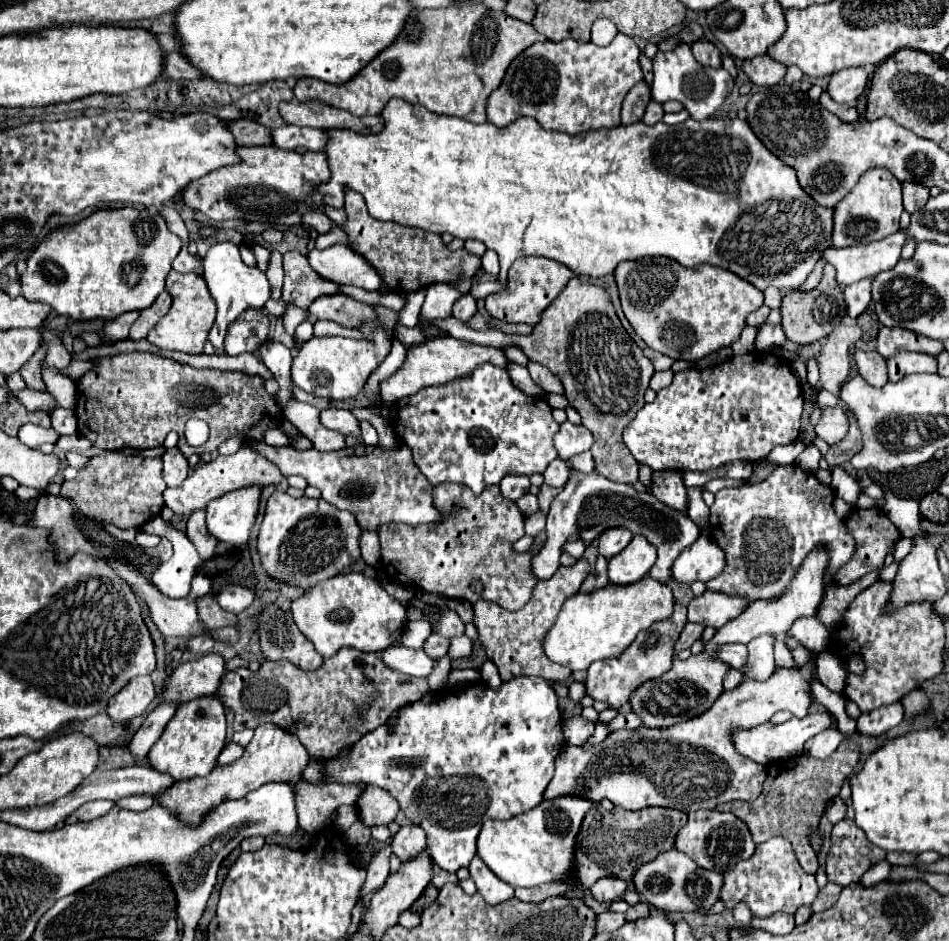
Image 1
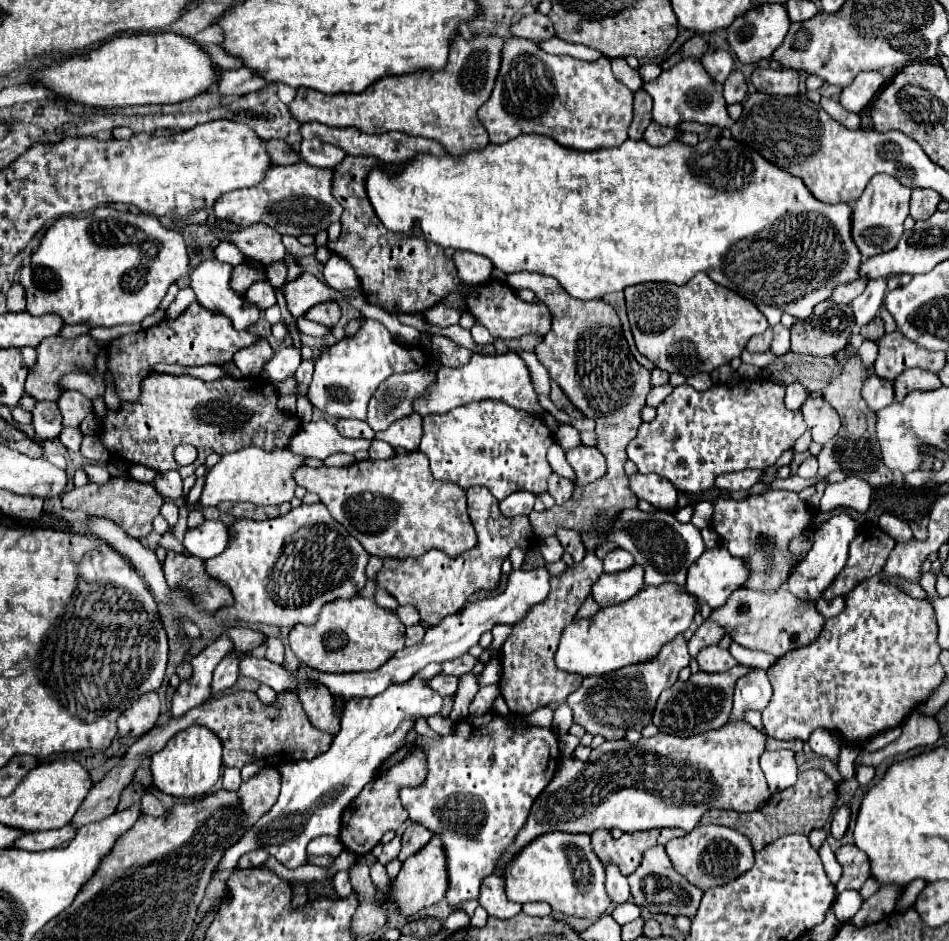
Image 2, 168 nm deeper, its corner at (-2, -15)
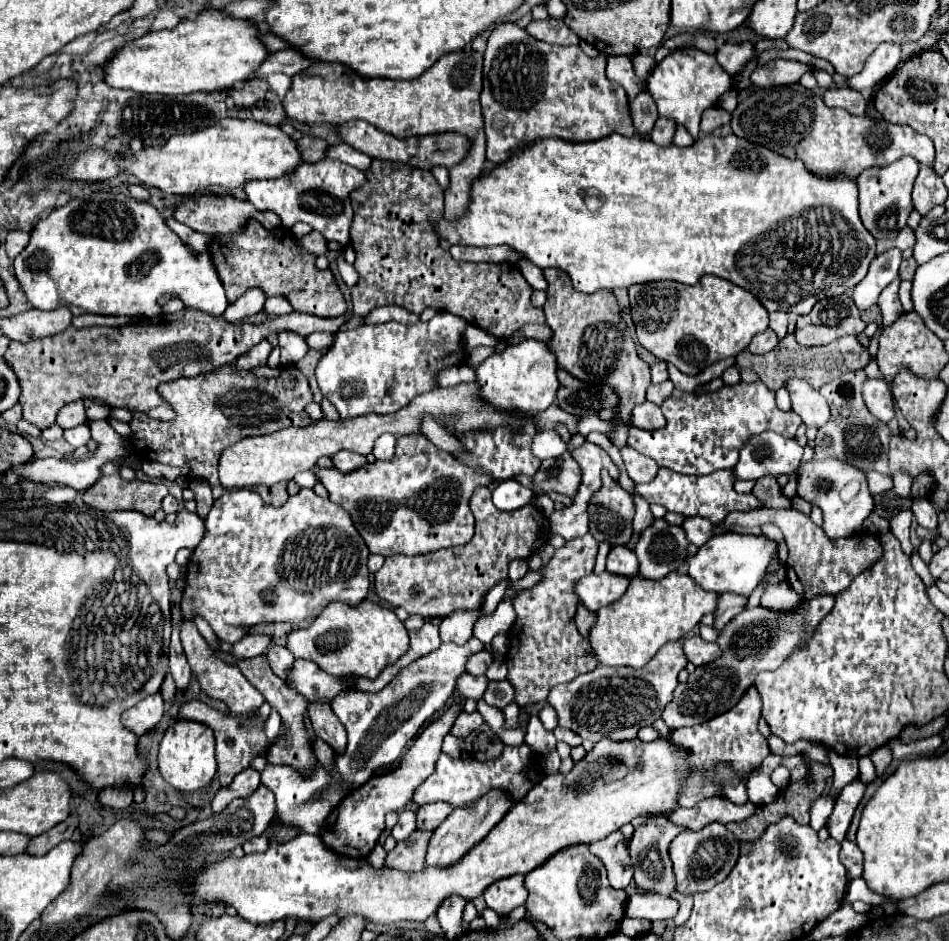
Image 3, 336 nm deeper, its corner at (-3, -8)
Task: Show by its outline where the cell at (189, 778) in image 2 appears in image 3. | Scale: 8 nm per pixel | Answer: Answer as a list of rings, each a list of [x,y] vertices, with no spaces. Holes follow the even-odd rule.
[[[176,721],[172,727],[166,729],[160,751],[158,751],[158,767],[164,777],[174,789],[178,791],[198,791],[206,787],[216,775],[216,759],[214,759],[214,731],[208,725],[196,721]]]

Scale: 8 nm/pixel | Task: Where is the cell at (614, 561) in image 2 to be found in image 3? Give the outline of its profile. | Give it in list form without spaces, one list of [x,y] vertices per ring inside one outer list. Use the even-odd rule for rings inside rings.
[[[612,547],[606,563],[606,571],[614,575],[624,575],[624,577],[636,577],[638,575],[638,559],[634,551],[628,547]]]

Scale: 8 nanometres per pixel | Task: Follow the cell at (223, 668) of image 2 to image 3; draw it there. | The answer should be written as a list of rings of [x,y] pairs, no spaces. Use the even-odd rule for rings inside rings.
[[[246,635],[242,641],[234,645],[234,655],[236,657],[258,657],[266,653],[270,643],[272,643],[270,635]]]

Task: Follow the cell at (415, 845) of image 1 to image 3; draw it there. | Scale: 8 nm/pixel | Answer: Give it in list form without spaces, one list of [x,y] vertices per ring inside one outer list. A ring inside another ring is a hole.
[[[434,801],[426,803],[418,809],[418,829],[436,829],[450,813],[454,811],[454,805],[446,805],[446,801]]]

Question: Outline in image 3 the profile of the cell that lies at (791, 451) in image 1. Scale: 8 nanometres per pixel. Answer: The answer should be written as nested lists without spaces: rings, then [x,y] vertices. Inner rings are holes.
[[[768,433],[748,439],[746,445],[742,445],[734,473],[738,479],[760,479],[764,475],[776,477],[782,473],[790,475],[796,471],[800,459],[802,447],[796,439],[784,439],[778,433]]]

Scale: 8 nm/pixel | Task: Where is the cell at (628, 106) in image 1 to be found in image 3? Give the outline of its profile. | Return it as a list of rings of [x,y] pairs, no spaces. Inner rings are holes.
[[[642,91],[634,101],[630,101],[630,113],[632,121],[638,133],[650,133],[658,119],[658,111],[654,105],[654,99],[650,97],[648,91]]]

